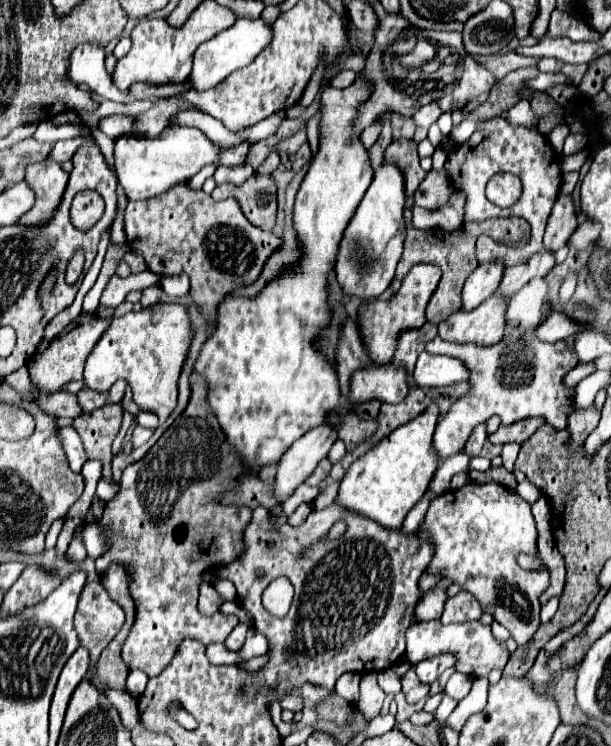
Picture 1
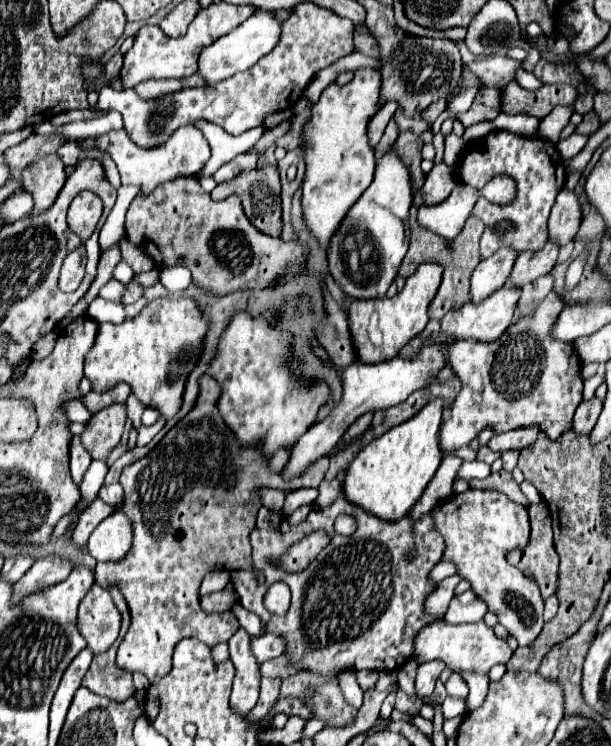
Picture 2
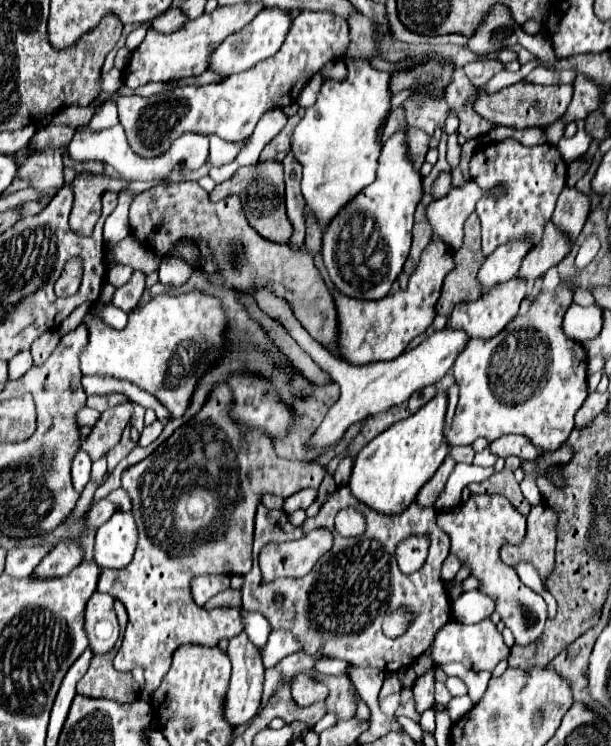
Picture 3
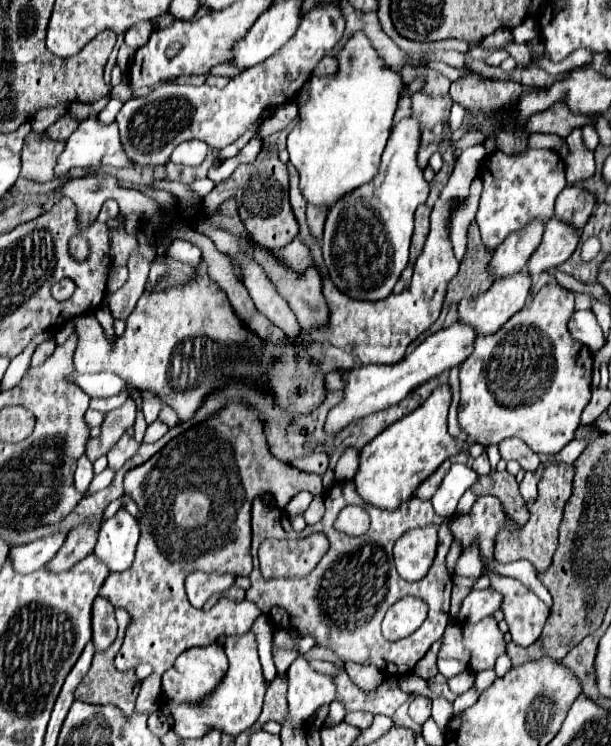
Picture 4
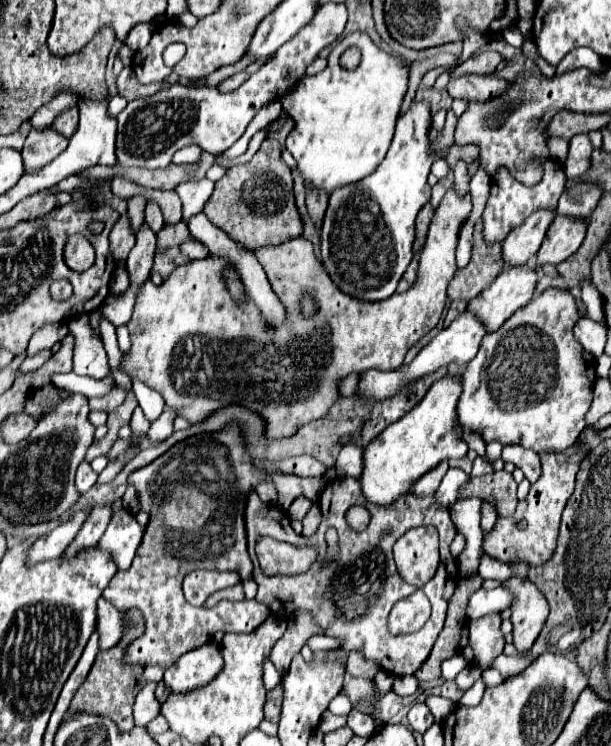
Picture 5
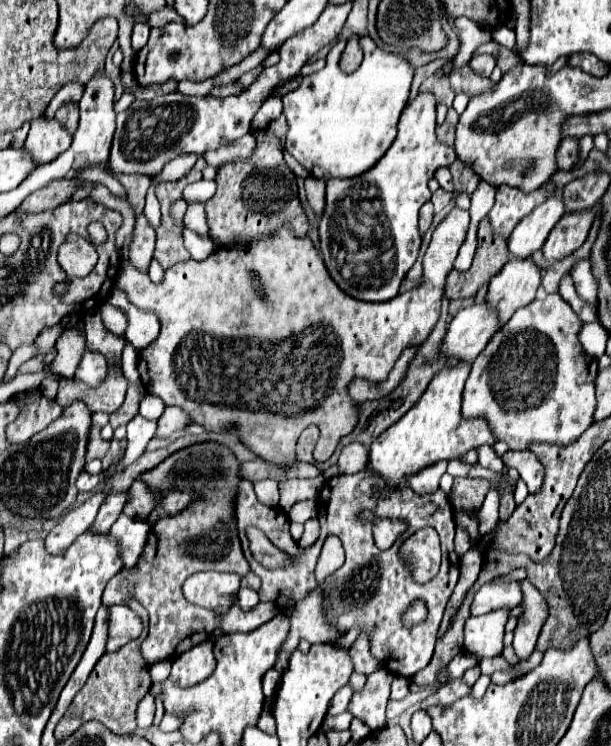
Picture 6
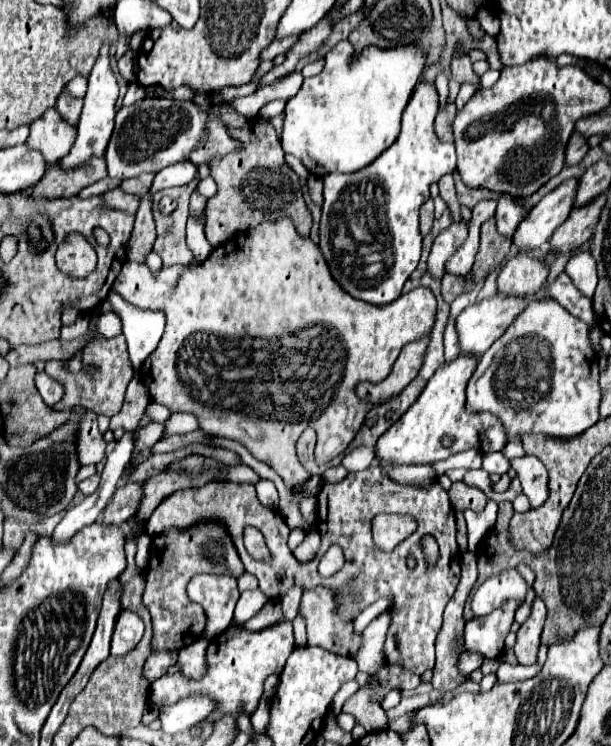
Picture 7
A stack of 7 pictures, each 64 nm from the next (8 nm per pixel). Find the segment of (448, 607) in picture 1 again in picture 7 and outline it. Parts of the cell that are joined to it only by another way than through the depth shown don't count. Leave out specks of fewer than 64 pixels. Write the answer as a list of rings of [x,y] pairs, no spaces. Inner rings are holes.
[[[516,570],[500,572],[498,576],[488,578],[472,596],[472,612],[474,616],[486,616],[504,604],[506,600],[524,602],[528,592],[528,584]]]

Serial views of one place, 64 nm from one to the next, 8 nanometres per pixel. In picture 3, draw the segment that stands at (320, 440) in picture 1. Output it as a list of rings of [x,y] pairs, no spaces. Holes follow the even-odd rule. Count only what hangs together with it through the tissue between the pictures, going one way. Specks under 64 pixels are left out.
[[[252,288],[256,292],[258,304],[264,312],[268,312],[270,316],[278,318],[284,328],[290,332],[290,336],[298,342],[298,346],[302,350],[306,350],[312,360],[332,376],[332,380],[340,386],[340,398],[338,402],[328,410],[326,418],[322,420],[322,424],[318,426],[318,430],[310,436],[306,448],[312,454],[320,454],[322,450],[326,450],[328,446],[340,442],[340,438],[344,436],[344,432],[348,430],[350,424],[360,422],[364,418],[370,418],[374,414],[380,414],[384,410],[390,410],[392,406],[398,406],[402,402],[406,402],[414,392],[424,390],[430,384],[436,384],[450,368],[452,368],[452,360],[456,360],[456,352],[460,352],[460,348],[464,348],[464,340],[468,340],[468,336],[464,336],[464,332],[460,330],[450,330],[444,328],[436,334],[432,334],[428,340],[424,340],[418,348],[408,350],[404,354],[400,354],[396,360],[390,362],[374,362],[374,364],[364,364],[364,366],[354,366],[342,360],[336,360],[322,344],[318,344],[316,340],[312,340],[312,336],[302,328],[302,324],[292,316],[288,304],[274,296],[272,292],[264,290],[264,288]]]

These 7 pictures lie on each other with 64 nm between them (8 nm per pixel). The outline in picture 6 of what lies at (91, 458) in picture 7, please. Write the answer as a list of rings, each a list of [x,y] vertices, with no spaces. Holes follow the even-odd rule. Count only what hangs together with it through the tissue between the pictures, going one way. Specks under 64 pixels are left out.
[[[92,425],[92,444],[88,444],[86,462],[92,462],[94,458],[104,458],[104,454],[106,454],[108,448],[110,448],[110,440],[100,438],[100,428]]]

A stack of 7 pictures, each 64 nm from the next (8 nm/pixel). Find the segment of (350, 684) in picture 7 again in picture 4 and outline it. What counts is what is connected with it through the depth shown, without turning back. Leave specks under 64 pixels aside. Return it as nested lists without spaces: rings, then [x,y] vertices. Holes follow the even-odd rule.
[[[335,699],[332,701],[330,704],[330,712],[327,716],[328,726],[333,727],[344,720],[346,711],[343,707],[340,700]]]

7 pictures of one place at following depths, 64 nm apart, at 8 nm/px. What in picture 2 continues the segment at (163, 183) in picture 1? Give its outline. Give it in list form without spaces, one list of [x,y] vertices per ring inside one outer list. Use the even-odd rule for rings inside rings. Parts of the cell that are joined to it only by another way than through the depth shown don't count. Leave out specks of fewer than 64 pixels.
[[[180,126],[178,130],[174,130],[170,134],[170,138],[164,144],[154,146],[154,148],[140,148],[140,146],[136,146],[128,138],[128,134],[124,130],[120,130],[120,132],[108,132],[104,136],[90,138],[90,140],[82,140],[82,144],[86,148],[90,148],[92,140],[102,140],[102,148],[106,148],[112,154],[112,160],[116,162],[116,166],[120,170],[122,184],[124,186],[138,186],[140,188],[140,196],[150,194],[160,184],[172,182],[176,178],[194,176],[210,160],[208,140],[194,126]]]

